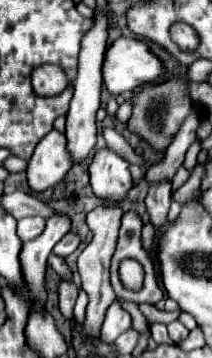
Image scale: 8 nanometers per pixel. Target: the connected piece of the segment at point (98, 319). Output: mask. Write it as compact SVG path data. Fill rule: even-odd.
M119 204L99 206L99 208L95 208L95 210L91 210L91 212L87 214L87 226L89 226L91 232L93 232L93 240L91 240L91 244L81 252L77 264L79 264L79 274L81 274L81 280L83 280L83 290L85 290L87 296L89 296L87 318L85 318L85 322L83 322L83 328L85 328L89 334L93 334L95 338L99 338L99 330L101 330L105 312L107 312L107 308L111 306L111 302L115 300L113 288L111 288L111 284L109 284L109 262L111 262L111 256L113 256L113 250L115 250L117 232L119 232L119 224L121 224L121 214L123 214L123 210L119 208Z

